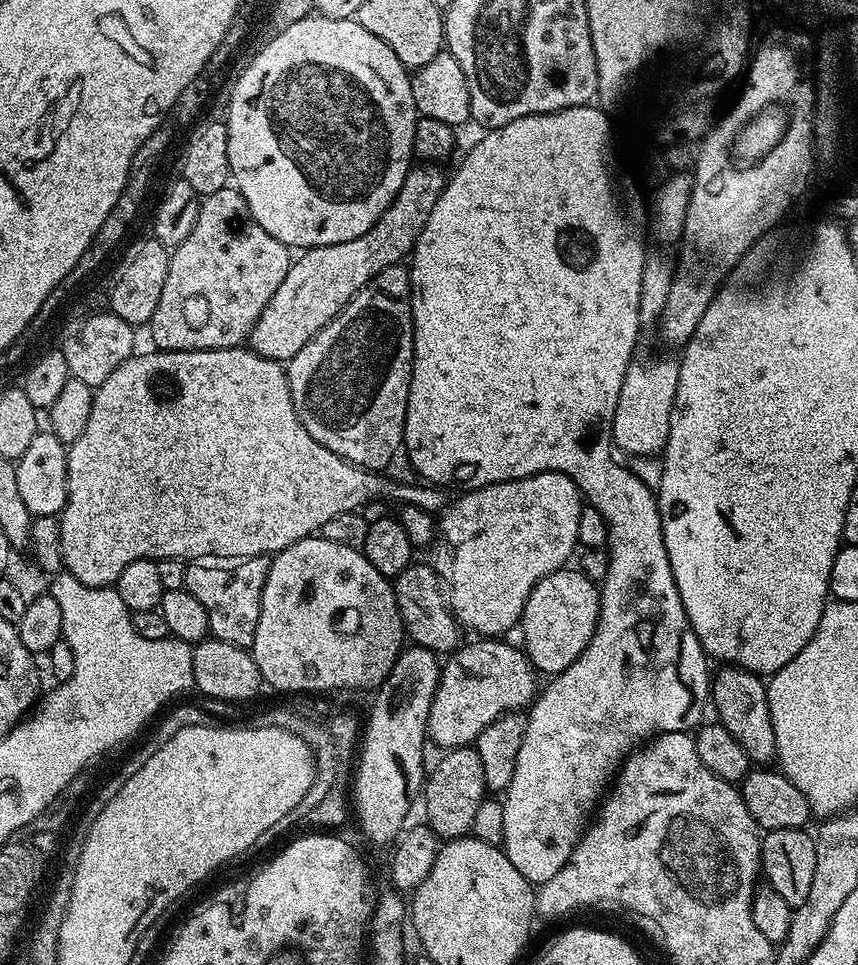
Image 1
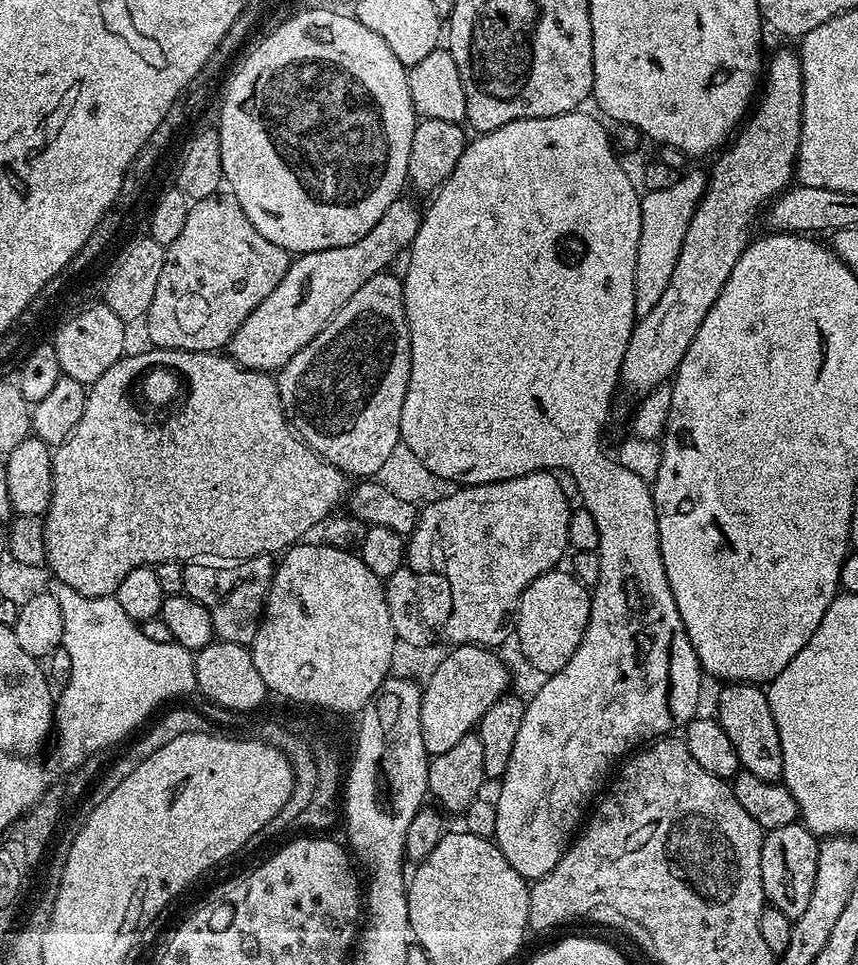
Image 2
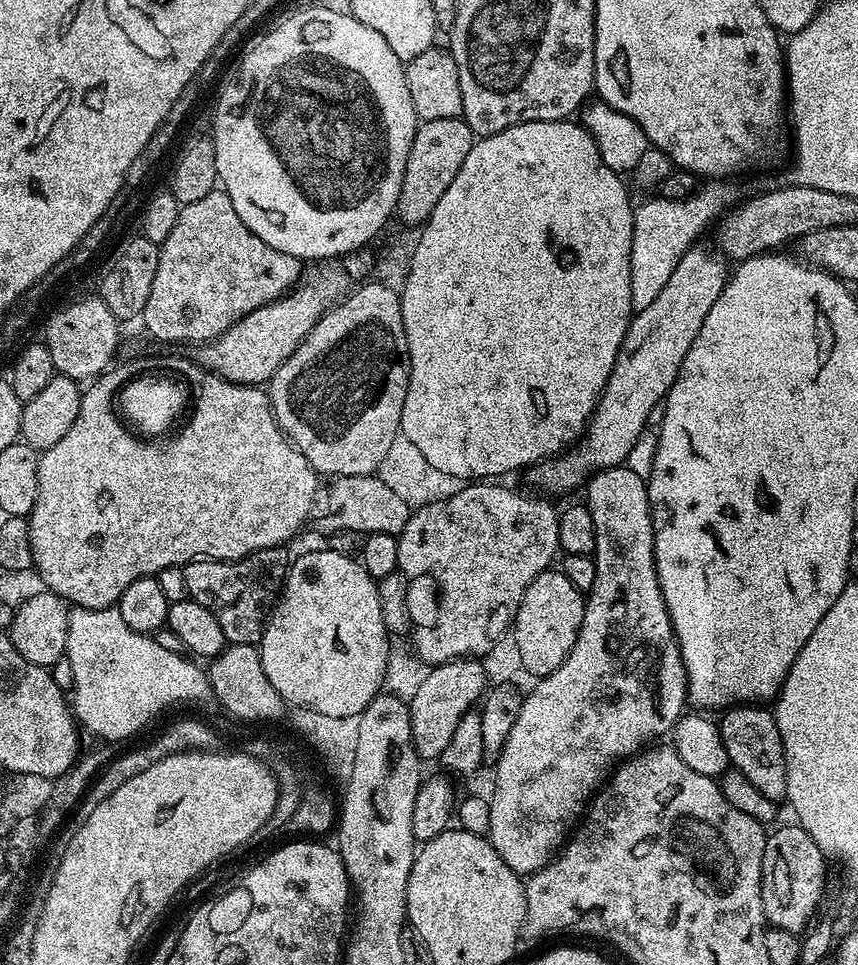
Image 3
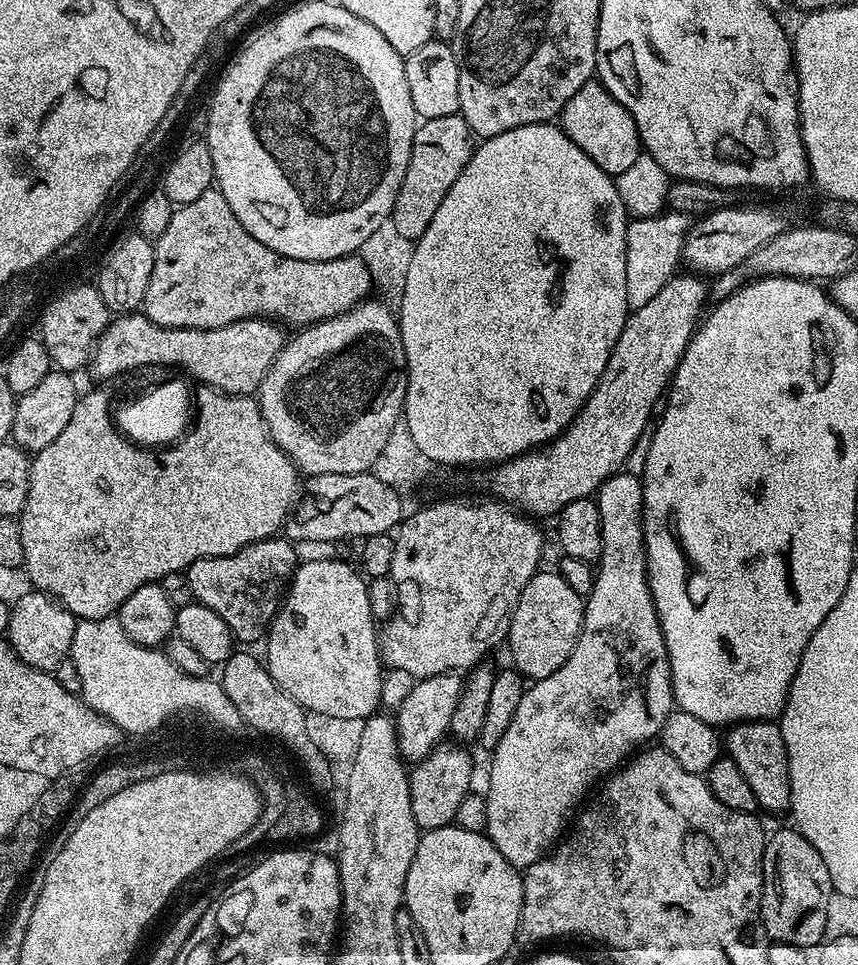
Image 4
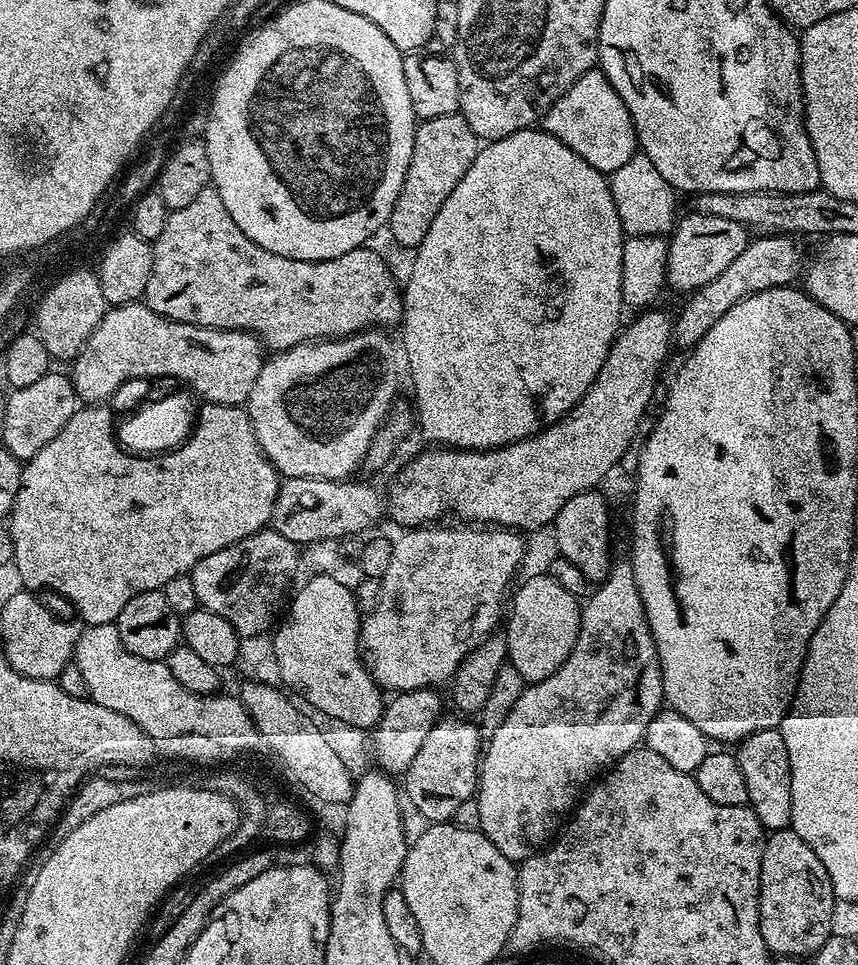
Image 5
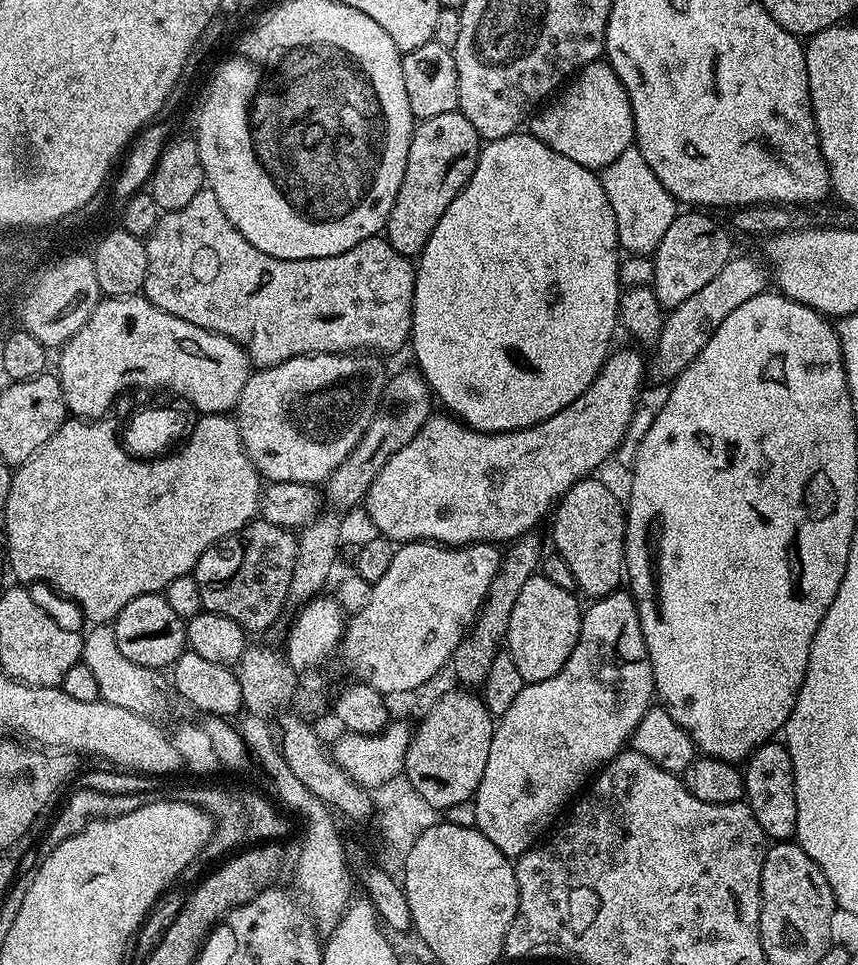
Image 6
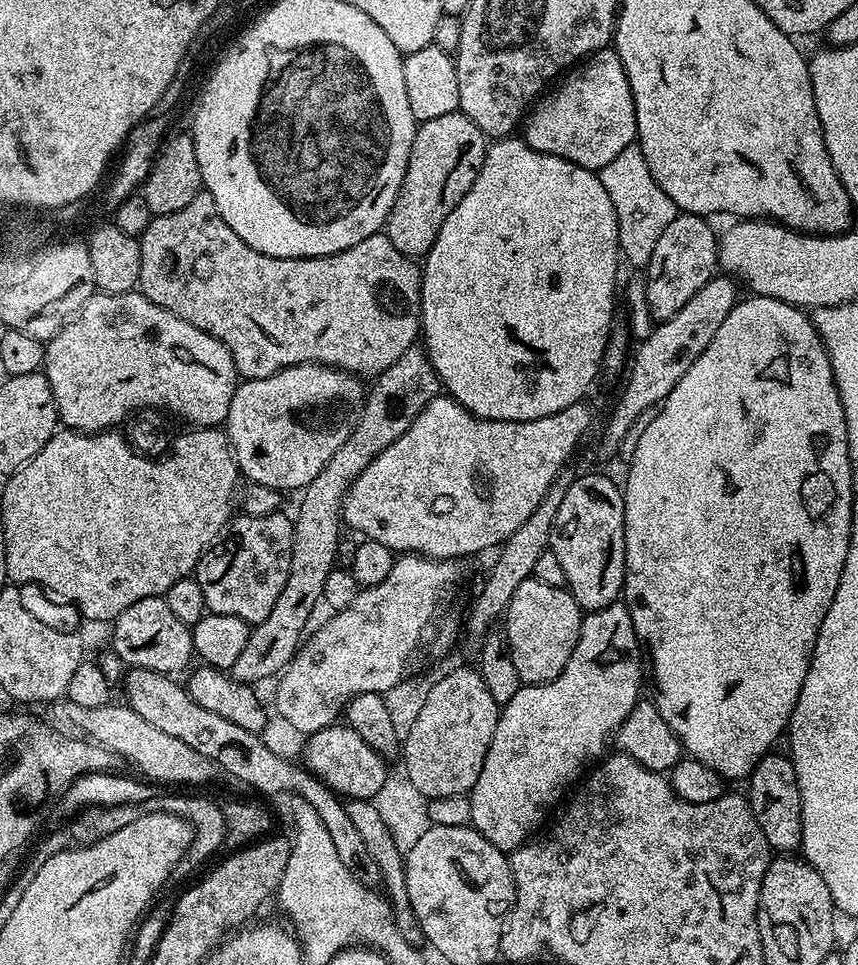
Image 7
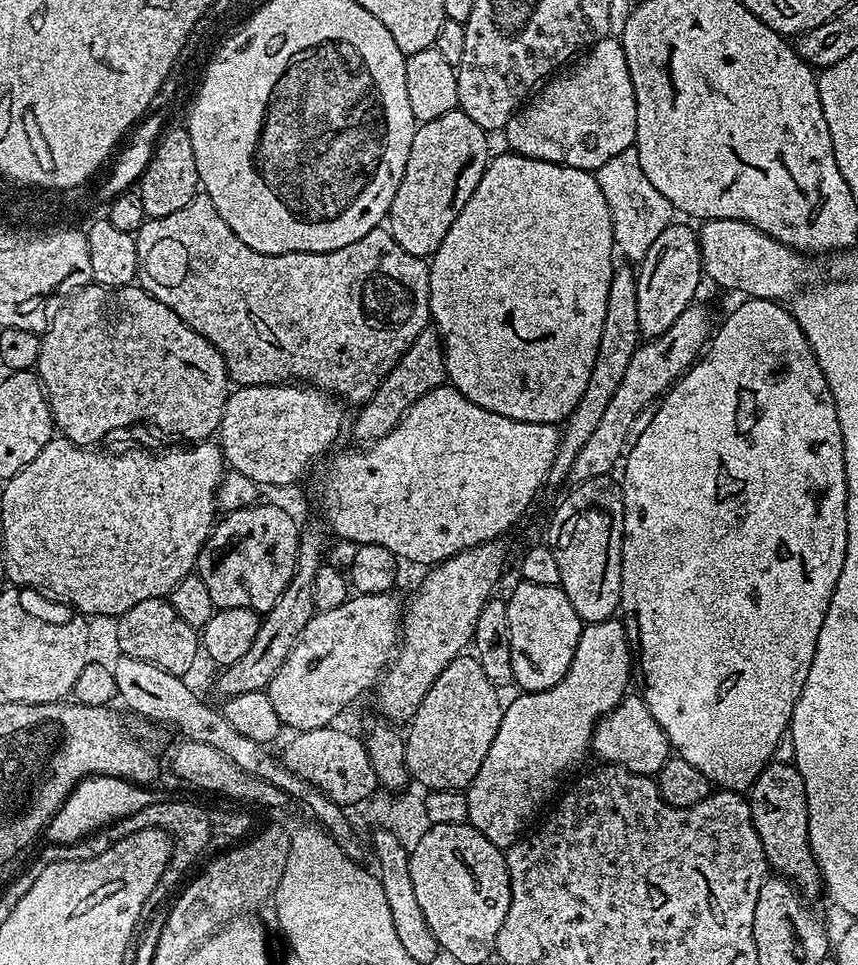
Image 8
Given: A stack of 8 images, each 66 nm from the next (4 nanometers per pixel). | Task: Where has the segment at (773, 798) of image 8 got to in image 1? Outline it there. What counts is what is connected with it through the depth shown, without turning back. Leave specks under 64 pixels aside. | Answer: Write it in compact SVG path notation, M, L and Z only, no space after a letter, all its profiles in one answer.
M720 666L710 680L710 704L713 709L716 707L715 719L726 730L730 730L734 738L738 738L738 746L746 750L753 765L768 766L776 760L776 739L770 718L768 689L761 677L745 668Z

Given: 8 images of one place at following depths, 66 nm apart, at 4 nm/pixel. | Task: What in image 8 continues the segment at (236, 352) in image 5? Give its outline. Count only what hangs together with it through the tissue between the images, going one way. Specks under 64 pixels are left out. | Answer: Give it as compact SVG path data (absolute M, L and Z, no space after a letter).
M93 282L67 297L60 310L43 333L35 371L48 394L52 423L63 439L96 446L103 436L131 424L153 424L181 436L184 442L204 442L217 435L230 391L226 362L220 351L186 326L170 306L139 286L107 288Z

